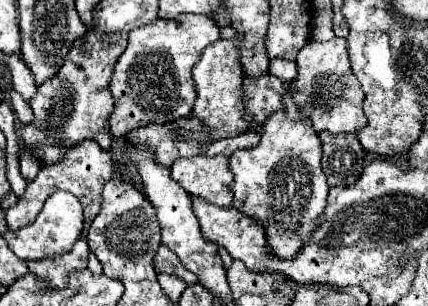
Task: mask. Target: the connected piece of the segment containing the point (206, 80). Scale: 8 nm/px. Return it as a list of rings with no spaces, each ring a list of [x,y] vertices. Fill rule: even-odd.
[[[232,37],[228,41],[216,41],[208,45],[202,51],[202,57],[198,65],[194,67],[194,81],[198,87],[198,97],[194,103],[194,109],[190,115],[198,117],[208,129],[210,135],[214,135],[210,141],[222,139],[222,137],[236,137],[240,133],[246,133],[252,125],[252,117],[244,113],[242,103],[242,69],[240,69],[240,51],[238,51],[238,37]]]

